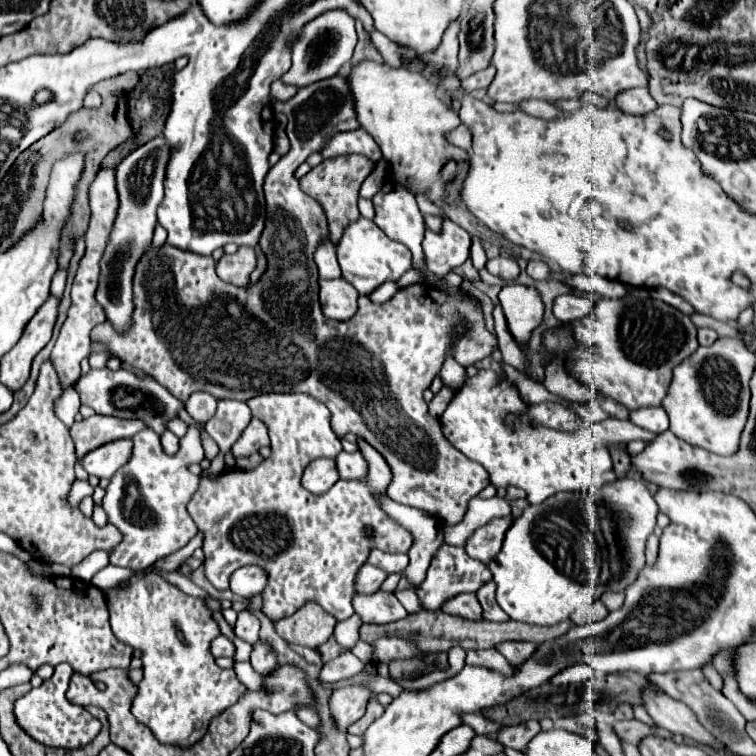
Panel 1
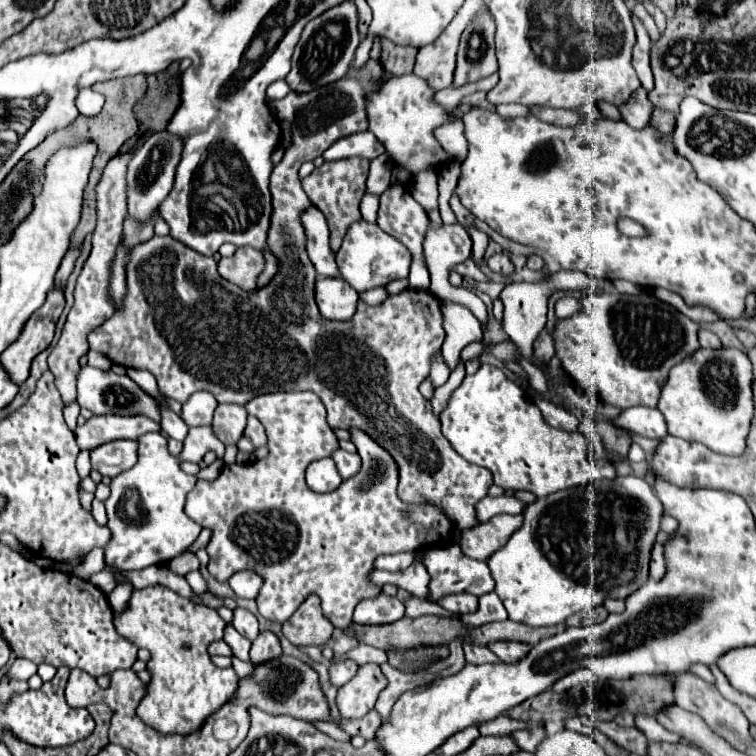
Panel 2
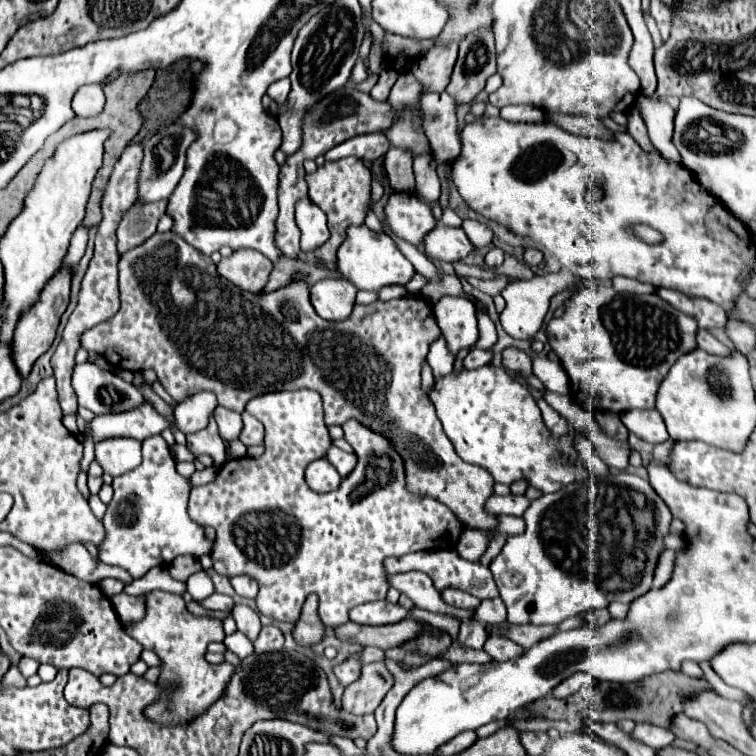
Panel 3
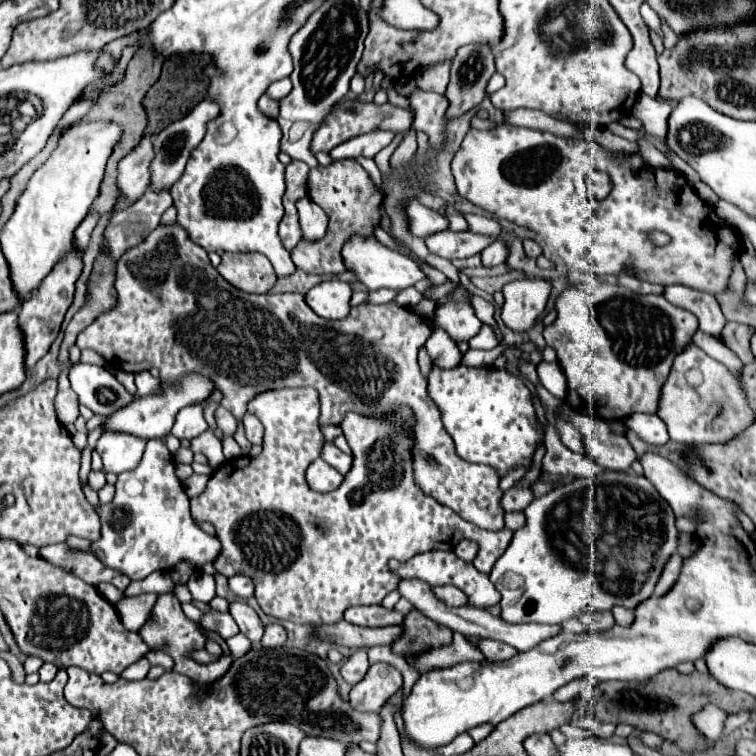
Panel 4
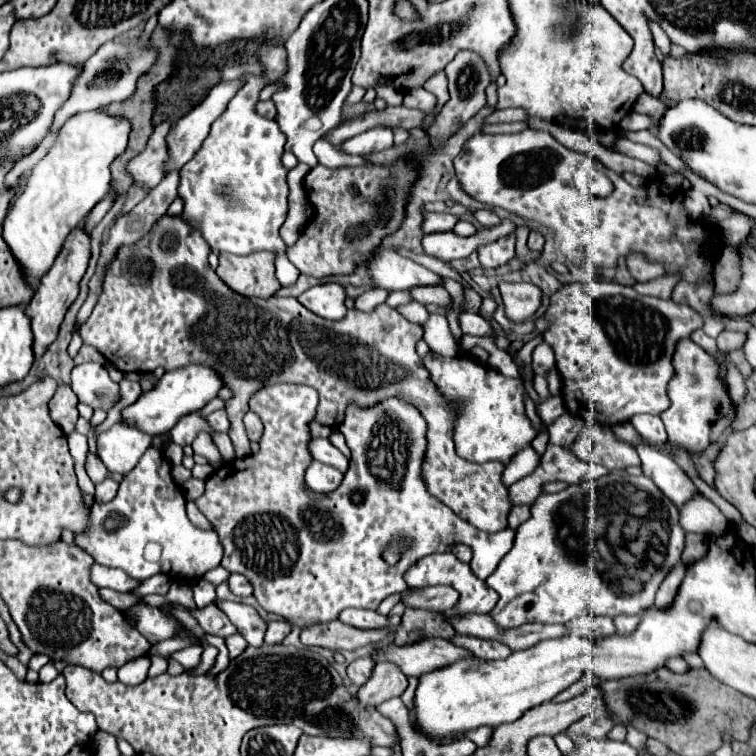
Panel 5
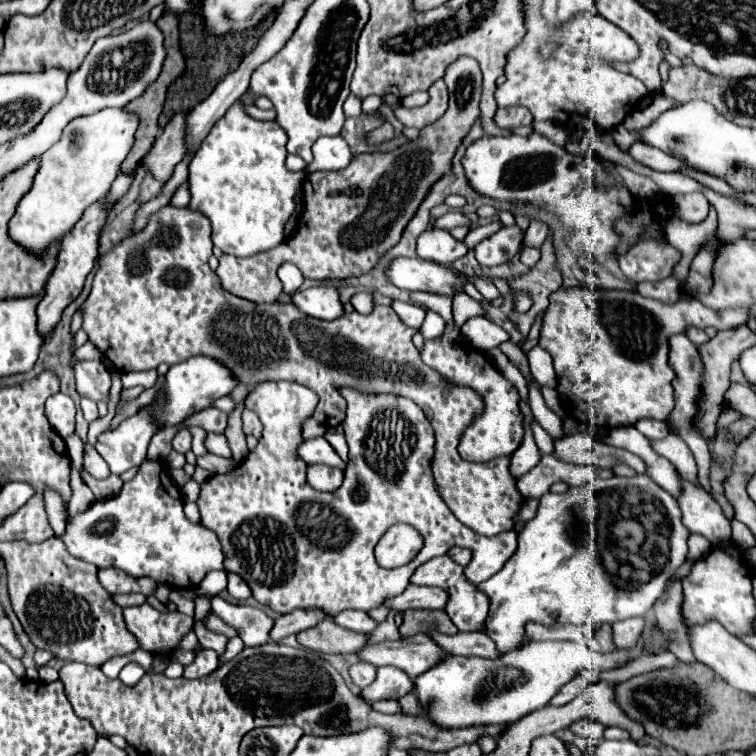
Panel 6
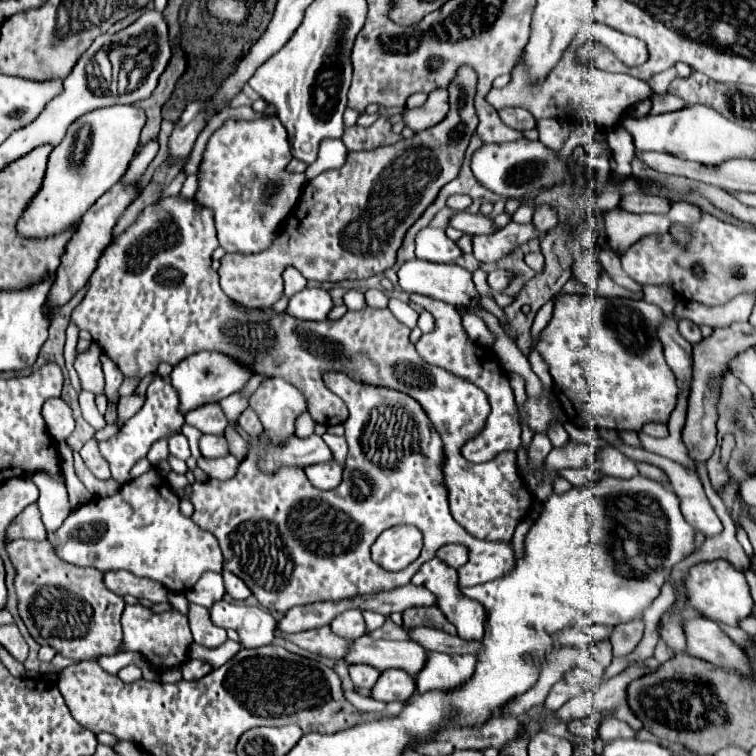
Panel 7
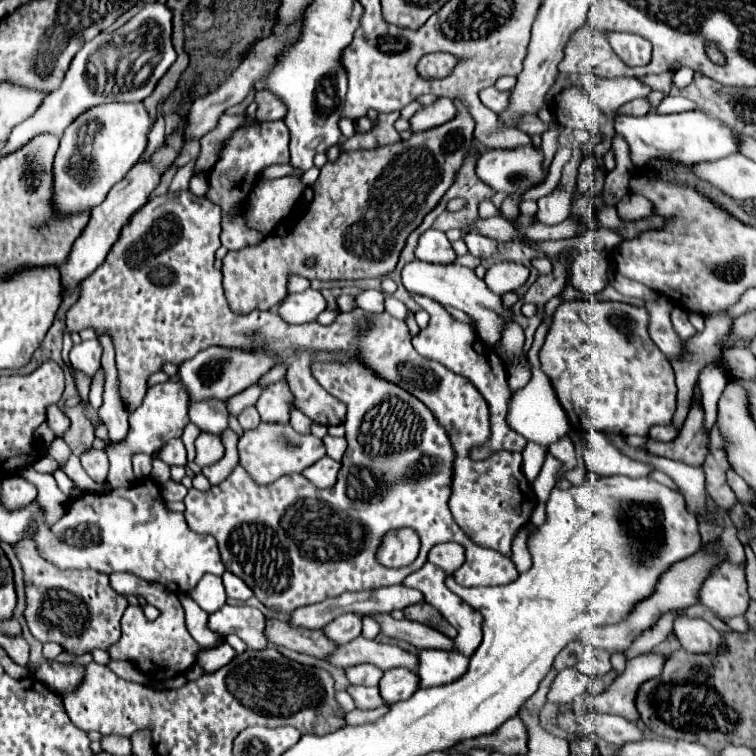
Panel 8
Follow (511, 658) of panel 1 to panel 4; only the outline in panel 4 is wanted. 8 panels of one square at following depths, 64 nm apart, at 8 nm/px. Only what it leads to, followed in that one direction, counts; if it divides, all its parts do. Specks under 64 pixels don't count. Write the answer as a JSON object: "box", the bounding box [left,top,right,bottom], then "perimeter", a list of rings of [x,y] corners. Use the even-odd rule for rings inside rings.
{"box":[480,640,518,662],"perimeter":[[[482,640],[480,650],[486,656],[486,660],[490,660],[490,662],[510,660],[512,656],[518,654],[516,648],[510,648],[510,644],[502,644],[500,640]]]}

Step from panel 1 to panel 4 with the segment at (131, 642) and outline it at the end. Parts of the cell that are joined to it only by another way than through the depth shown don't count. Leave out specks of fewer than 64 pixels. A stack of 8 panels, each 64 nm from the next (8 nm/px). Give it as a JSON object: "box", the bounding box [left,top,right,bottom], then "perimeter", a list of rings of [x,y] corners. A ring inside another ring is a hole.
{"box":[138,594,230,696],"perimeter":[[[160,594],[156,604],[152,606],[152,612],[150,612],[150,618],[148,622],[138,630],[138,634],[142,636],[142,640],[146,640],[146,644],[150,646],[150,650],[160,650],[160,652],[166,652],[172,660],[174,660],[174,670],[178,674],[184,674],[188,676],[196,686],[202,688],[202,694],[198,696],[204,696],[204,690],[210,688],[210,684],[218,682],[224,672],[228,672],[230,664],[200,664],[192,658],[192,652],[196,650],[202,650],[206,646],[206,628],[200,624],[200,622],[194,622],[190,620],[184,612],[182,612],[182,604],[180,600],[174,596],[174,594]]]}

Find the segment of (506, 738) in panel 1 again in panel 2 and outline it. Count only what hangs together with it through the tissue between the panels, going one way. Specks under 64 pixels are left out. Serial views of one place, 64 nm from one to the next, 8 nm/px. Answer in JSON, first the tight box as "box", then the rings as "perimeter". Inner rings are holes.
{"box":[510,726,546,752],"perimeter":[[[530,726],[526,730],[516,730],[510,734],[510,738],[514,740],[514,744],[520,748],[520,750],[526,750],[526,752],[534,752],[536,746],[544,740],[546,732],[542,726]]]}

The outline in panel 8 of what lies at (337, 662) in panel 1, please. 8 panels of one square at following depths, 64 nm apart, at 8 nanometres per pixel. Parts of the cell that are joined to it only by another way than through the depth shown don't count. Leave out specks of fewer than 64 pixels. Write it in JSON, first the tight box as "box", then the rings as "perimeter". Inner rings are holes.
{"box":[346,664,384,686],"perimeter":[[[358,664],[346,670],[350,684],[360,684],[360,686],[378,686],[382,674],[384,672],[372,664]]]}

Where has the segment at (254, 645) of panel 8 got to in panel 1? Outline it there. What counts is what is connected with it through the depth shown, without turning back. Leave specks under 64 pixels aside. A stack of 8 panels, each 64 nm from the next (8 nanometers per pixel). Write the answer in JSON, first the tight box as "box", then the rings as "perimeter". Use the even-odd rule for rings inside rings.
{"box":[234,612,260,644],"perimeter":[[[240,612],[238,622],[234,626],[234,634],[250,644],[258,642],[258,630],[260,630],[260,620],[252,612]]]}

